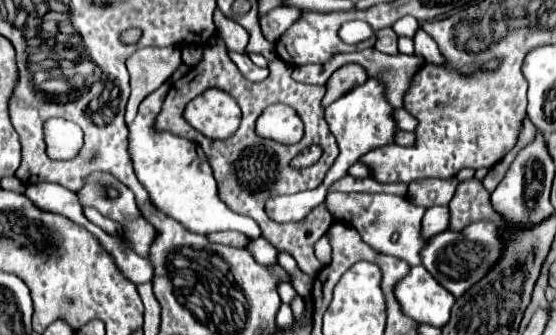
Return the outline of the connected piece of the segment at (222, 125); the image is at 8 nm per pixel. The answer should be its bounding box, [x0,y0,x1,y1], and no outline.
[185,90,241,138]

